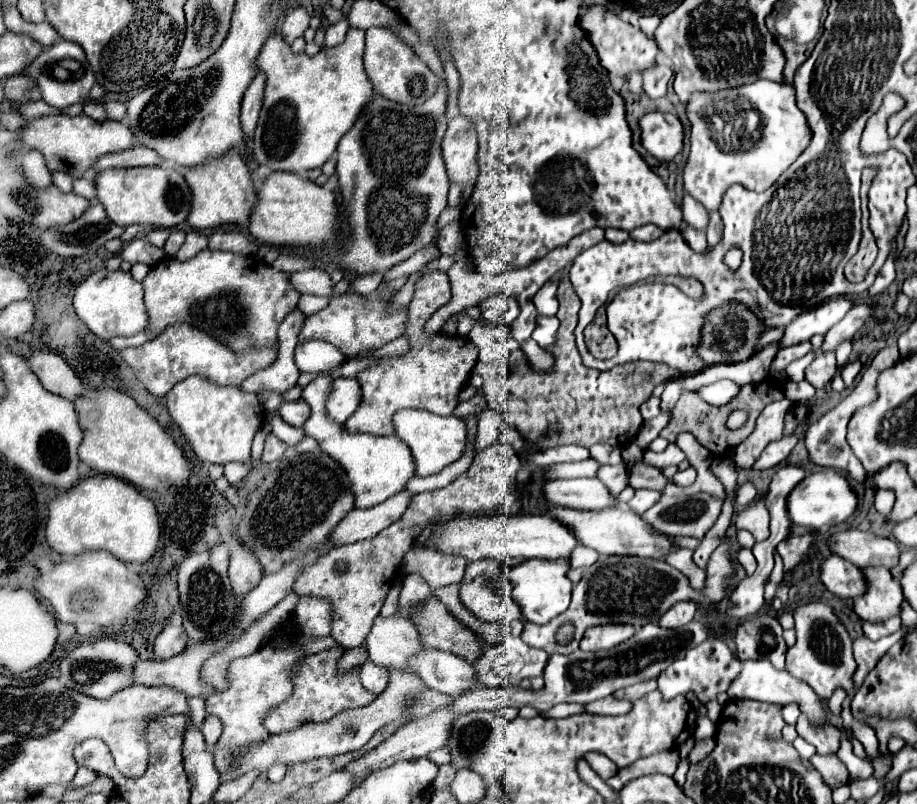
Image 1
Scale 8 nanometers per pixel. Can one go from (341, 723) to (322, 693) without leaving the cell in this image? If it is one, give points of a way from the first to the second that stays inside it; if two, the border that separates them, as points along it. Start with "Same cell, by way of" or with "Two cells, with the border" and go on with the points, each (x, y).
Two cells, with the border (271, 735), (292, 731), (305, 723), (325, 722), (346, 710), (363, 708), (371, 704), (377, 698), (377, 695)

